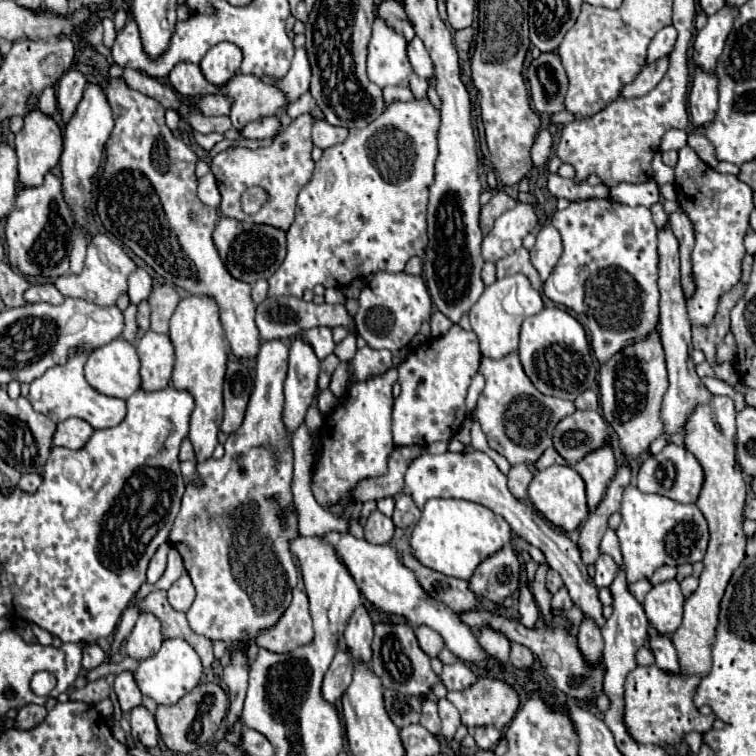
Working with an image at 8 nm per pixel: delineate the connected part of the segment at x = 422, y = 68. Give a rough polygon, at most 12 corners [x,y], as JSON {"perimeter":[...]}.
{"perimeter":[[419,37],[407,59],[419,77],[433,79],[433,63]]}

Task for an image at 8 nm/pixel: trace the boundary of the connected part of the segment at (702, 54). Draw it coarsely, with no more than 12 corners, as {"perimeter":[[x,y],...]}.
{"perimeter":[[725,5],[697,33],[693,63],[715,69],[739,17]]}

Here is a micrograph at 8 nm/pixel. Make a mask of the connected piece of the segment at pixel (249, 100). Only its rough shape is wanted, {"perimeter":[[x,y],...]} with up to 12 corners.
{"perimeter":[[235,75],[207,93],[227,93],[235,129],[277,115],[283,93],[255,75]]}

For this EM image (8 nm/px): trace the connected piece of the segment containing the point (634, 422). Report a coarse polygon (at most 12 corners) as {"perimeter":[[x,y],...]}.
{"perimeter":[[659,337],[603,365],[603,417],[619,453],[639,457],[661,433],[667,391]]}

